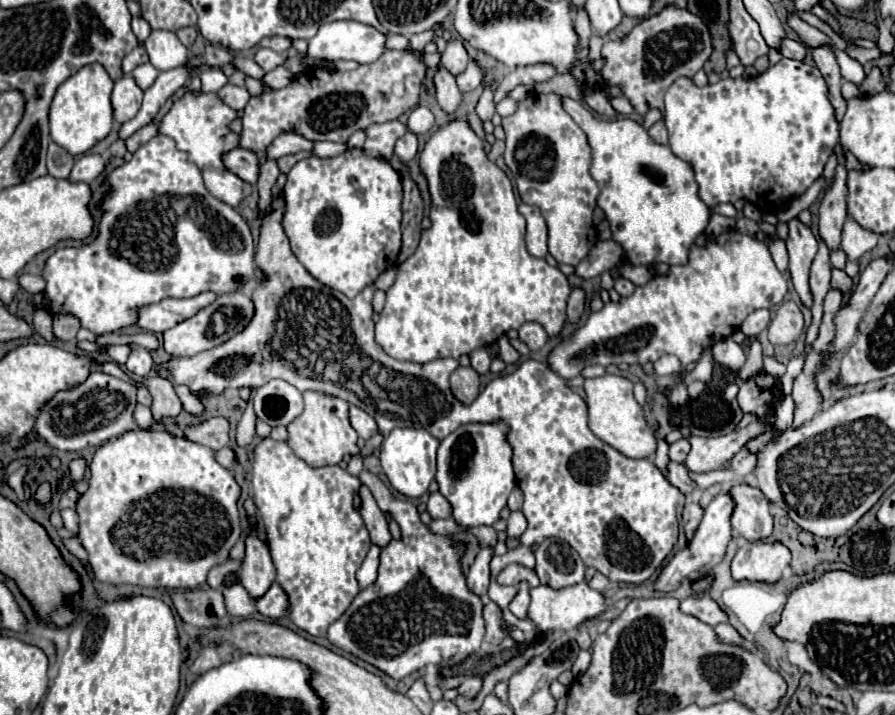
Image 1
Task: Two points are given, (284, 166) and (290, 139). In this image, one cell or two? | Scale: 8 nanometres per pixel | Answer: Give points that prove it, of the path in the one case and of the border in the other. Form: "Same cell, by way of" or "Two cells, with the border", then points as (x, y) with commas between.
Two cells, with the border (276, 160), (282, 158), (283, 156), (293, 155), (303, 151), (312, 152)

